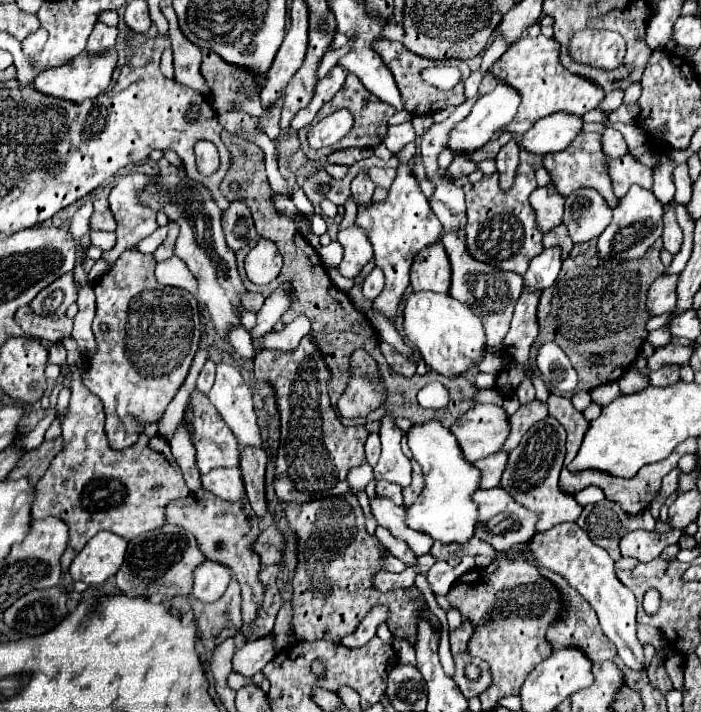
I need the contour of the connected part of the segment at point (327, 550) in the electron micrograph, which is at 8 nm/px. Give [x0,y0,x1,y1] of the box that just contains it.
[286,492,424,644]

